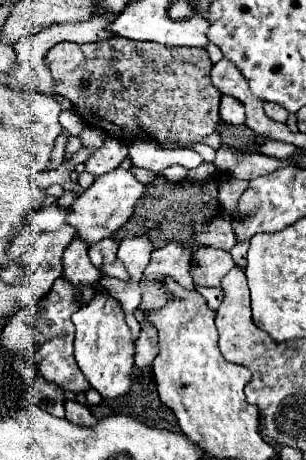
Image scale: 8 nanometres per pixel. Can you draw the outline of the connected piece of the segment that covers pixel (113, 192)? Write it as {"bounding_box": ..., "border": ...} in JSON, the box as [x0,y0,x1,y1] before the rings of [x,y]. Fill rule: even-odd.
{"bounding_box":[68,168,146,246],"border":[[[116,168],[108,172],[106,176],[98,176],[94,184],[78,196],[70,208],[68,208],[68,224],[76,228],[76,238],[84,240],[88,246],[96,244],[102,238],[112,236],[134,212],[134,204],[138,198],[142,198],[146,186],[136,182],[132,172],[128,168]]]}

